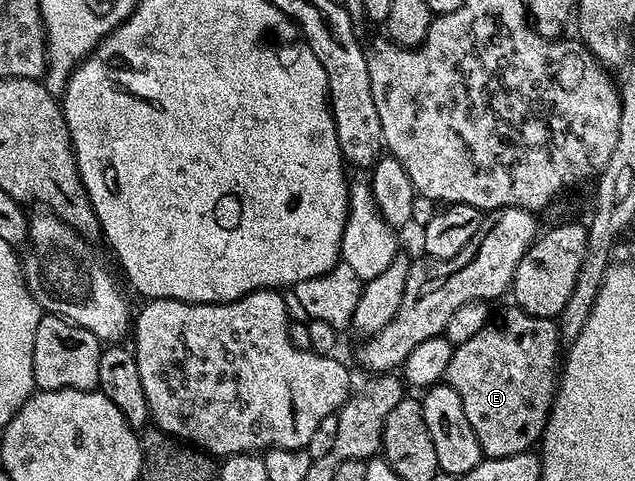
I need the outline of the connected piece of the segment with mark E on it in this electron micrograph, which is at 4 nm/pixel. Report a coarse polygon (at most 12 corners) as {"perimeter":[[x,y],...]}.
{"perimeter":[[517,306],[455,347],[482,455],[541,441],[560,379],[557,323]]}

